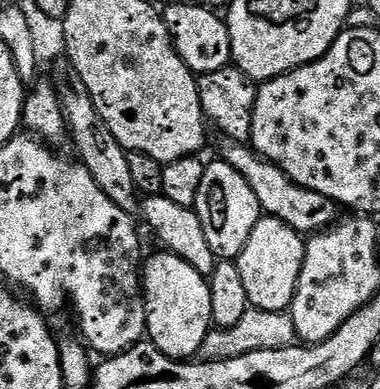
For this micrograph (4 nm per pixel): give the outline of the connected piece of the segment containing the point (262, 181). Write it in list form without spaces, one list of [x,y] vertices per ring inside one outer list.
[[[230,143],[225,147],[227,149],[220,153],[221,160],[236,167],[236,171],[240,171],[240,175],[244,175],[244,179],[248,179],[248,187],[252,187],[252,192],[256,194],[256,199],[265,216],[280,219],[284,223],[288,223],[288,227],[292,227],[297,233],[303,235],[323,233],[325,229],[329,229],[339,220],[340,206],[336,202],[316,191],[308,191],[304,187],[292,183],[292,179],[288,179],[288,175],[284,175],[284,171],[280,171],[280,167],[257,156],[249,144]]]

